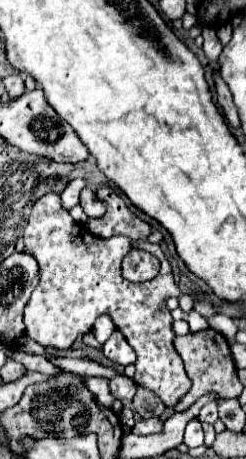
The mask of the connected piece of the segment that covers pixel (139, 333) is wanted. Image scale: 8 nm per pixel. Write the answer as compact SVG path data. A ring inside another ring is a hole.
M48 192L34 202L24 228L24 244L24 252L30 252L40 264L40 284L24 308L24 334L46 348L68 348L78 334L90 332L100 314L110 314L116 328L122 330L136 352L136 384L152 390L168 408L176 408L188 394L190 380L184 372L184 362L172 344L176 334L164 300L168 296L180 296L180 290L174 284L170 262L160 244L148 240L134 244L154 254L162 266L154 280L130 282L122 276L120 262L132 246L132 240L126 236L112 236L108 240L94 238L82 224L72 220L62 208L60 196L54 192Z

